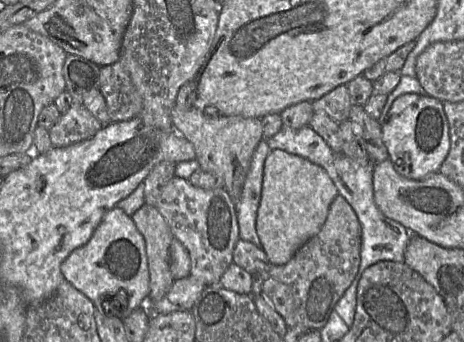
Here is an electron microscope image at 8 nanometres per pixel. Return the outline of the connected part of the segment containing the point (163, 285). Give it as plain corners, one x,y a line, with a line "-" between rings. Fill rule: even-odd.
144,204
131,218
145,240
149,271
149,305
162,299
174,282
170,271
170,245
174,236
155,206

